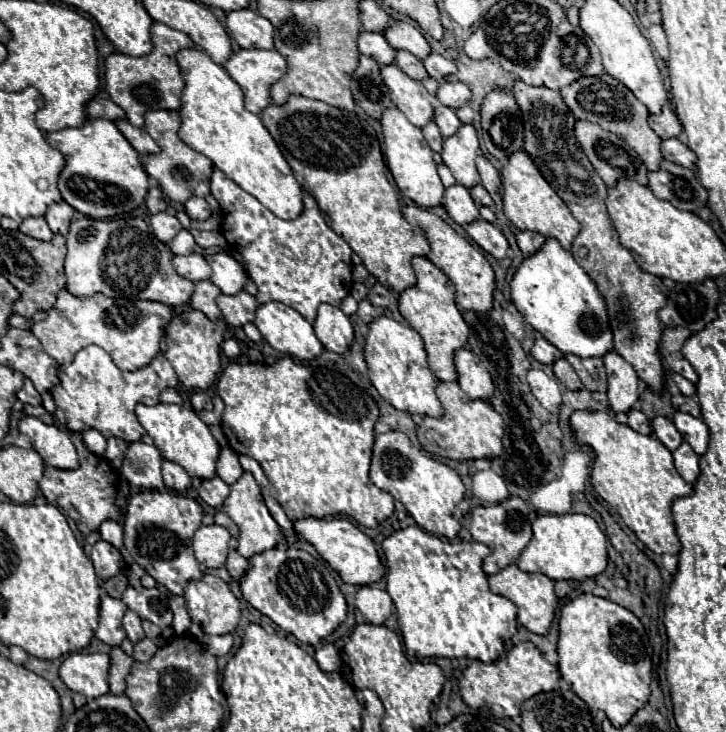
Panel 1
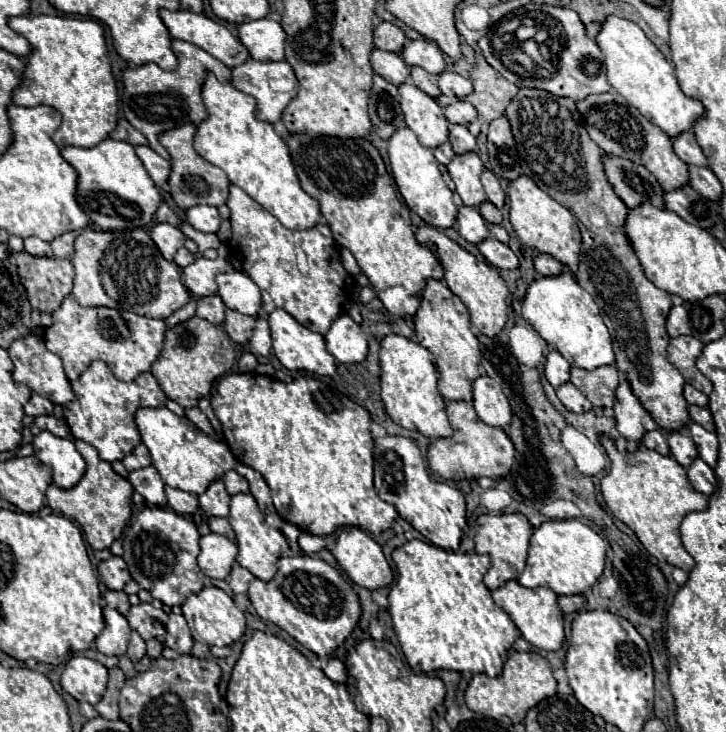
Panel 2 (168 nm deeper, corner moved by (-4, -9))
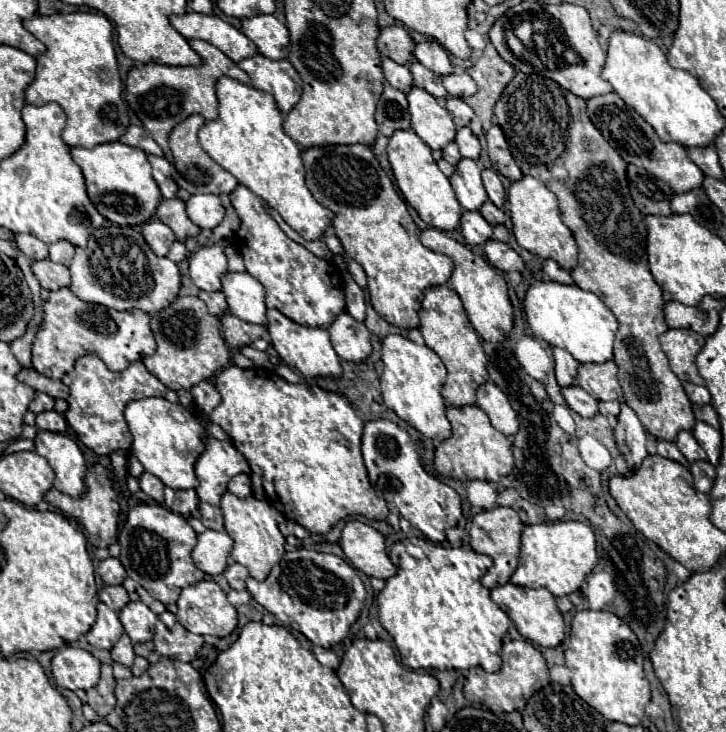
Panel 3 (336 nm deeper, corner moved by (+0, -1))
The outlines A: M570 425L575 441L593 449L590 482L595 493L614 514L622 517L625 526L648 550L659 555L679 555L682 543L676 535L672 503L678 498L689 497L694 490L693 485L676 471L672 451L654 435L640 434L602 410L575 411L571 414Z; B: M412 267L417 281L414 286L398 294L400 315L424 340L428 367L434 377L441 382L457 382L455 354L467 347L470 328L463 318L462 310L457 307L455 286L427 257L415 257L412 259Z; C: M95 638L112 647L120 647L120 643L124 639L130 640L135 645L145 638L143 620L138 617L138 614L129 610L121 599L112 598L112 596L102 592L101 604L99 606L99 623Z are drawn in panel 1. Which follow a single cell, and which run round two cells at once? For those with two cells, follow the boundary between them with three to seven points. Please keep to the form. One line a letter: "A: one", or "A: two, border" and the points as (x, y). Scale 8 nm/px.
A: one
B: one
C: two, border (128, 609), (121, 619), (121, 625), (127, 638)

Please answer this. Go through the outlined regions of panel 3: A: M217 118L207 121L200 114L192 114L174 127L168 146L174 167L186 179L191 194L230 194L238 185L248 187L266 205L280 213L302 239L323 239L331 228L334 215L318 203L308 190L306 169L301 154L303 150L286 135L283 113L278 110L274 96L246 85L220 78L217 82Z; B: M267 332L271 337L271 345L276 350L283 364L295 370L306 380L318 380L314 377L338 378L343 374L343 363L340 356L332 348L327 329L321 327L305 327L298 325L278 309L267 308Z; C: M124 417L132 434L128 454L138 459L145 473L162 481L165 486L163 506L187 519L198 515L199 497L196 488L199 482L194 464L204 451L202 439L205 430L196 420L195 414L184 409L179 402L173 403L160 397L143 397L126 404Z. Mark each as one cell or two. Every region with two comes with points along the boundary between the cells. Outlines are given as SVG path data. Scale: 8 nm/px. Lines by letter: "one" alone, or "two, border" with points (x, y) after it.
A: two, border (206, 120), (198, 129), (198, 143), (239, 184)
B: one
C: two, border (165, 487), (169, 486), (177, 489), (193, 488), (195, 490)

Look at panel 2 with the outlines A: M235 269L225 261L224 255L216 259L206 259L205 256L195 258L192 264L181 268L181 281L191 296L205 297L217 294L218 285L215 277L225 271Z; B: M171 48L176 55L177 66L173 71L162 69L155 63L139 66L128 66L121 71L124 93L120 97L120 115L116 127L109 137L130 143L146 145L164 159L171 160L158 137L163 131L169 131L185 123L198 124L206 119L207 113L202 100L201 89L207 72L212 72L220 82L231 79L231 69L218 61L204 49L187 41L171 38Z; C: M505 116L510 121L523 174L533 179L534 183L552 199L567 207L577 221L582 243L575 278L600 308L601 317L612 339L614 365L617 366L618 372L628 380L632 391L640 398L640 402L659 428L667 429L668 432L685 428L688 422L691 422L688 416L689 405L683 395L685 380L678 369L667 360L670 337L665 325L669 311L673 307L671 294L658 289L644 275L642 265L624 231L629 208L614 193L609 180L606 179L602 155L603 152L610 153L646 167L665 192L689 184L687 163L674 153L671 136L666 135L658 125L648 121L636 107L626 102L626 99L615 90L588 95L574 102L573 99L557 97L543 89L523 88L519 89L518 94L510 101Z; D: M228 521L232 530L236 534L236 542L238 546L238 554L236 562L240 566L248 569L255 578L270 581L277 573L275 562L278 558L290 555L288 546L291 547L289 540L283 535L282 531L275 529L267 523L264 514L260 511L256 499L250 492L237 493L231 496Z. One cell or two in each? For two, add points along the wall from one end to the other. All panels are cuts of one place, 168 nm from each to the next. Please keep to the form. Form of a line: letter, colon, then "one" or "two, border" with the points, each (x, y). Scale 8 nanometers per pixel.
A: one
B: two, border (121, 117), (124, 117), (139, 130), (147, 143)
C: two, border (576, 102), (575, 106), (581, 118), (583, 128), (603, 151)
D: one

